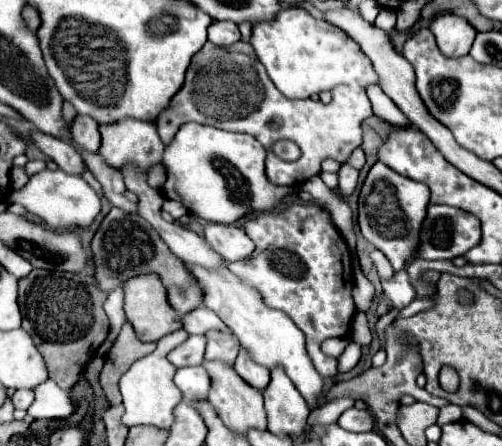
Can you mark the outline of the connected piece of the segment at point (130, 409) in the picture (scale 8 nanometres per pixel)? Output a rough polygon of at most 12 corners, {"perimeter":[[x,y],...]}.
{"perimeter":[[162,337],[120,379],[122,425],[170,429],[182,401],[166,355],[188,337]]}

